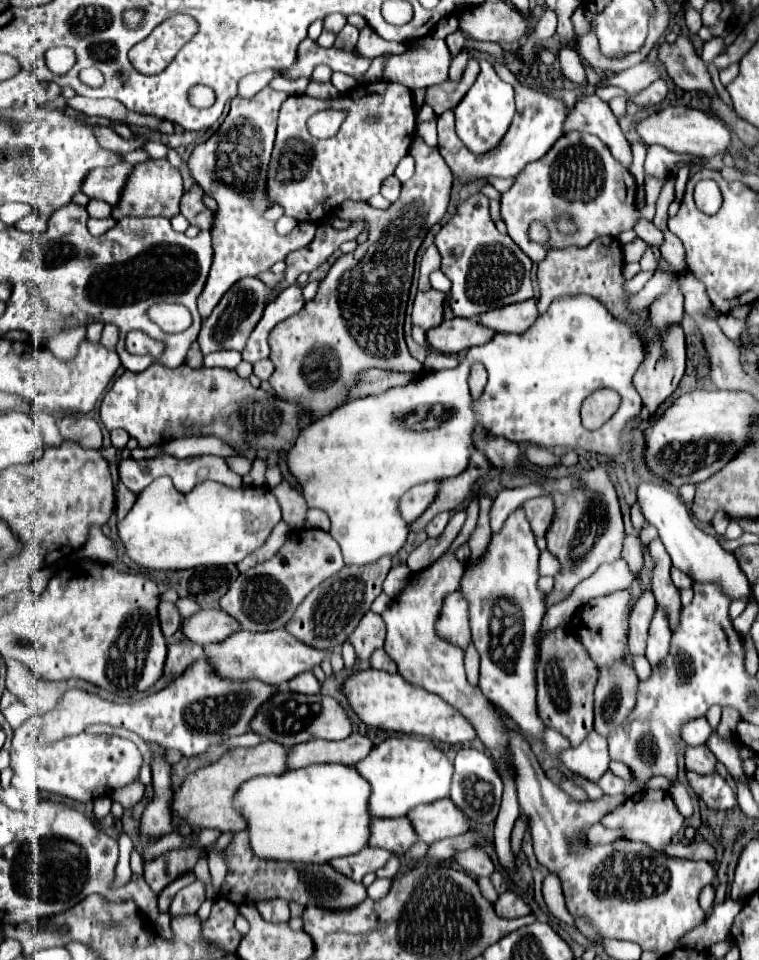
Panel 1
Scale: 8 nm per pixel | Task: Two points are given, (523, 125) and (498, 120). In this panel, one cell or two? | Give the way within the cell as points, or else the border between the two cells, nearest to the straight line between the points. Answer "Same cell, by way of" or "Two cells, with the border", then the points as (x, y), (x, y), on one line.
Two cells, with the border (453, 110), (455, 131), (464, 143), (464, 146), (472, 154), (487, 154), (502, 141), (516, 115), (513, 85)

